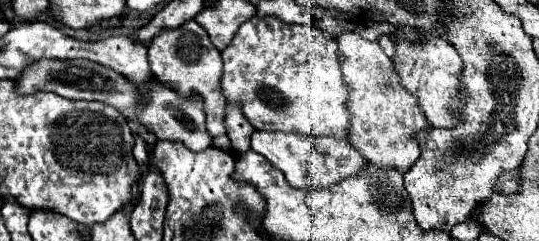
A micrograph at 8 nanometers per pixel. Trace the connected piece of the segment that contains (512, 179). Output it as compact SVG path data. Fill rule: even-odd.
M518 168L518 170L502 172L502 174L498 176L498 184L494 186L494 192L498 192L498 194L508 194L508 196L518 194L518 192L520 192L520 180L522 180L520 168Z

